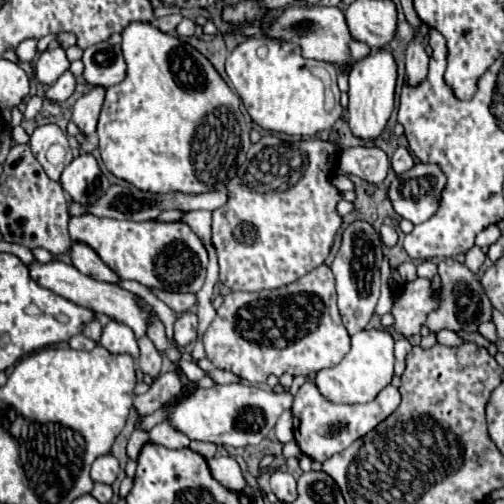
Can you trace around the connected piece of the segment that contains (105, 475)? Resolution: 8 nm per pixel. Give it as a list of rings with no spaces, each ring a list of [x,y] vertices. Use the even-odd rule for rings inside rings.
[[[112,453],[102,455],[92,463],[92,479],[94,481],[112,485],[116,475],[118,475],[118,459]]]

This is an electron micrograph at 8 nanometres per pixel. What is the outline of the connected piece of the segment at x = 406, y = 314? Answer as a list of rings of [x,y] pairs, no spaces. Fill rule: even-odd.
[[[418,277],[416,281],[402,285],[400,293],[394,297],[392,307],[396,331],[404,337],[418,333],[426,321],[426,315],[434,311],[434,307],[438,307],[438,297],[432,297],[428,279]]]

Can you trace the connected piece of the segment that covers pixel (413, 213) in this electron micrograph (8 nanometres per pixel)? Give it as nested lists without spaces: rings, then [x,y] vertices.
[[[416,163],[412,169],[396,175],[392,179],[392,183],[388,187],[388,197],[392,201],[394,211],[400,217],[418,225],[418,223],[424,223],[426,219],[430,219],[438,211],[440,195],[444,191],[444,187],[446,187],[446,175],[440,169],[440,165],[436,165],[436,163]]]

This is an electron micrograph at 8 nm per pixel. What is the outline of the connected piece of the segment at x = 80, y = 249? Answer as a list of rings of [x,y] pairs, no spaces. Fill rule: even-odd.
[[[72,241],[68,255],[72,259],[72,265],[78,271],[82,271],[84,275],[90,275],[94,279],[108,281],[108,283],[114,283],[118,279],[118,275],[110,267],[106,267],[106,263],[102,263],[102,259],[96,255],[96,251],[92,247],[88,247],[86,243]]]

